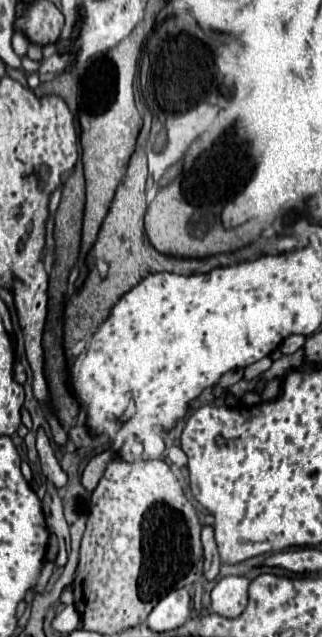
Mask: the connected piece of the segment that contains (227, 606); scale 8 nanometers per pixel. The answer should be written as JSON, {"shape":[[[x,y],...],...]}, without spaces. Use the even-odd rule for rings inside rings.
{"shape":[[[224,576],[212,588],[212,610],[224,618],[238,618],[248,604],[248,586],[244,576]]]}

